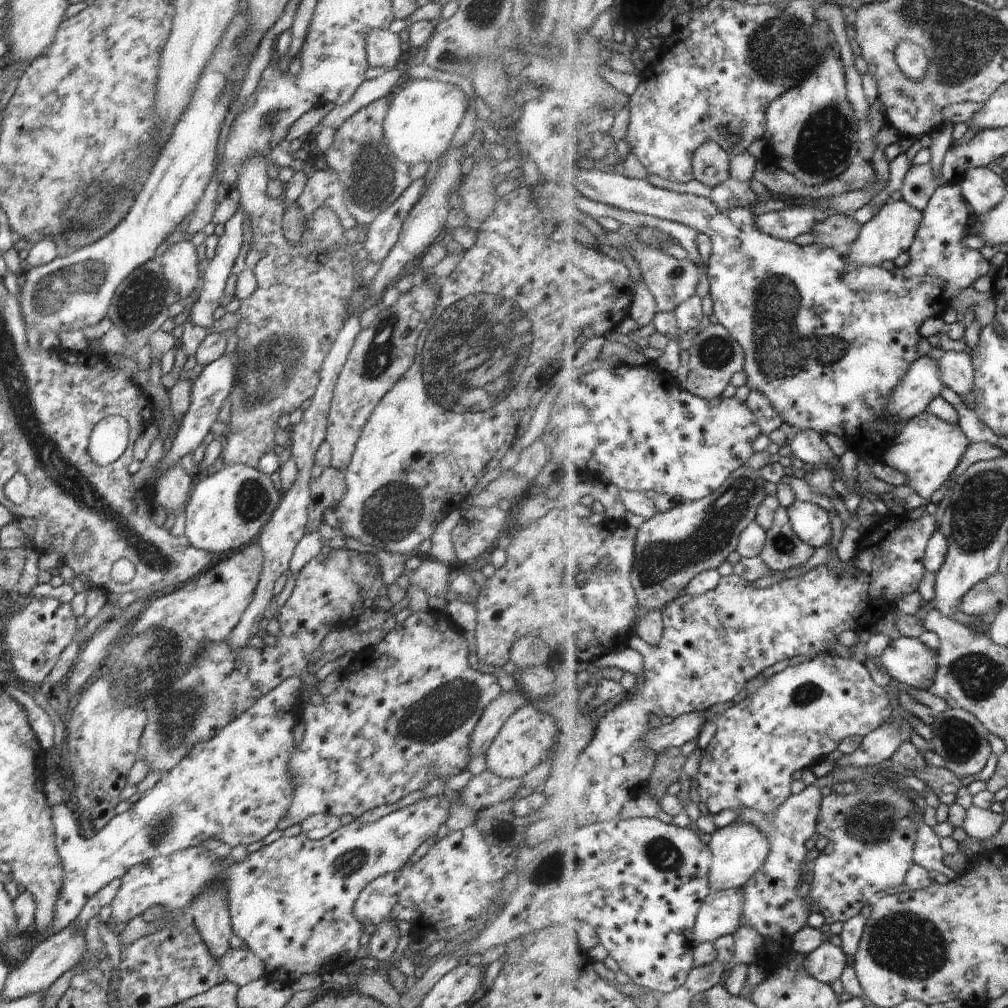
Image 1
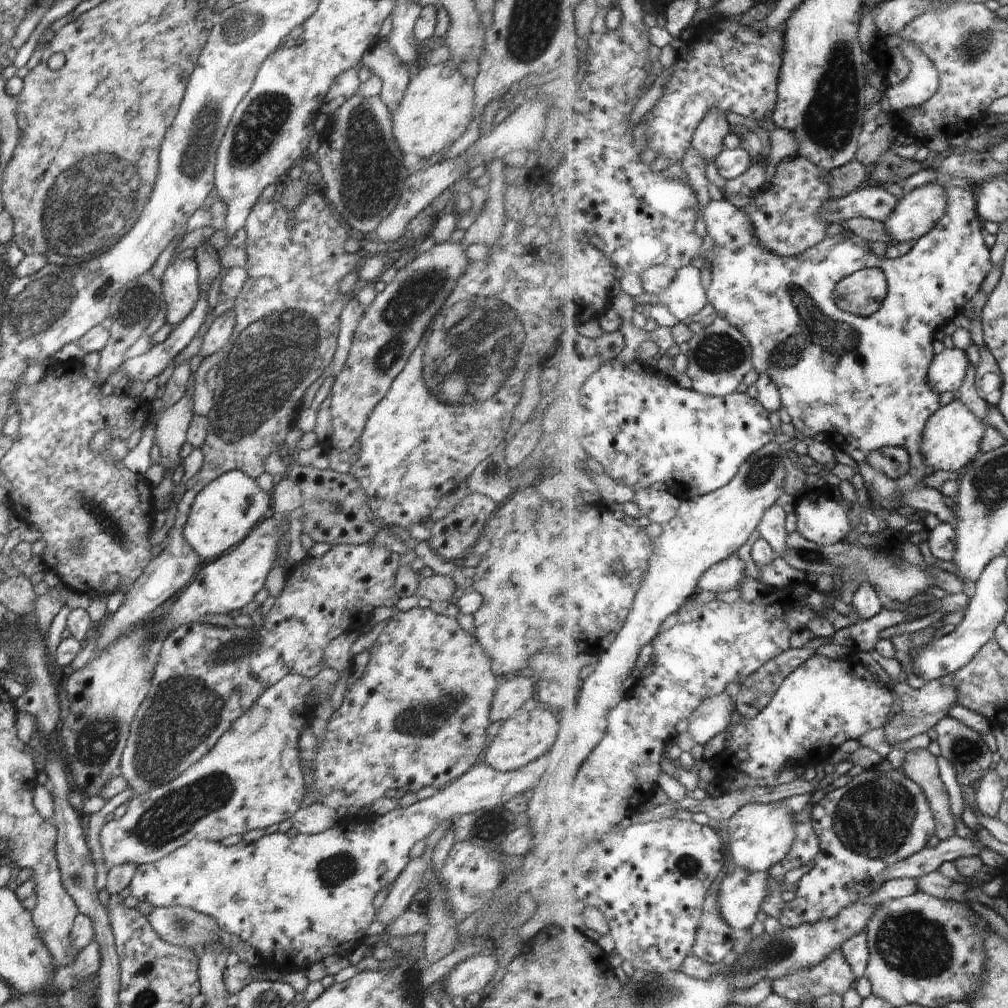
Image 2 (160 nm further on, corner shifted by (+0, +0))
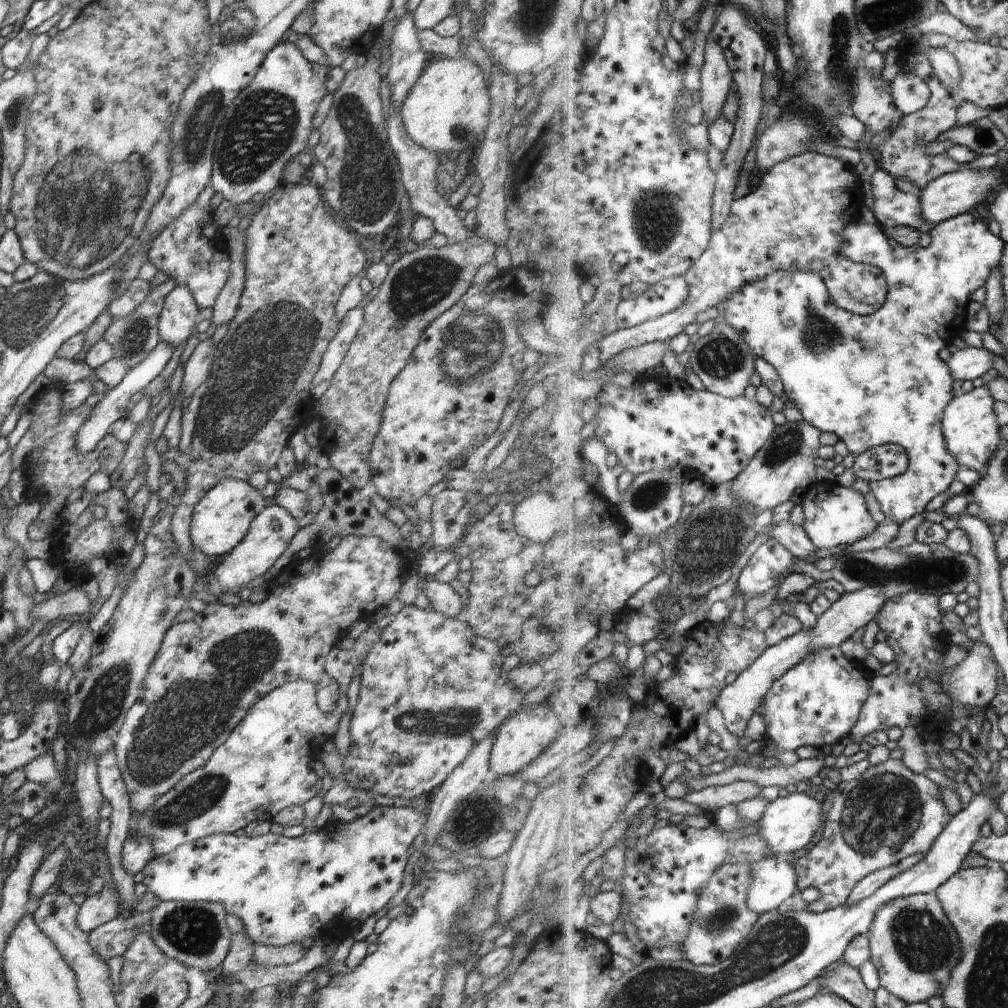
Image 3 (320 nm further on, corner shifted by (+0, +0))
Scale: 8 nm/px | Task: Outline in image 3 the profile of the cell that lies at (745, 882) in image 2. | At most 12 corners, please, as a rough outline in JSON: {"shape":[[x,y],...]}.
{"shape":[[796,861],[754,863],[749,905],[776,911],[801,891]]}

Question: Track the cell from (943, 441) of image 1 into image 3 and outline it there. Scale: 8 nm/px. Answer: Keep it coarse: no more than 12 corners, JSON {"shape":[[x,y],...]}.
{"shape":[[988,384],[958,395],[943,427],[963,468],[1005,443]]}

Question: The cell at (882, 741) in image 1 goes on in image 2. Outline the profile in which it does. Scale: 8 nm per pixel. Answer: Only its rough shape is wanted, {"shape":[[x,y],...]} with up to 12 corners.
{"shape":[[954,675],[921,689],[894,684],[902,699],[886,741],[910,740],[937,727],[961,704]]}

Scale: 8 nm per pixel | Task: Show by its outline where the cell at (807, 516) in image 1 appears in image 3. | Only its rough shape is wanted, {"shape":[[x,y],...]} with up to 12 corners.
{"shape":[[816,480],[800,493],[819,549],[850,546],[880,526],[866,495]]}

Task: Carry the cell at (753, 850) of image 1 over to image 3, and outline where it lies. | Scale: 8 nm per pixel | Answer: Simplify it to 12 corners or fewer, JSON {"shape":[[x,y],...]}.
{"shape":[[823,795],[770,802],[757,824],[774,856],[805,849],[825,827]]}

